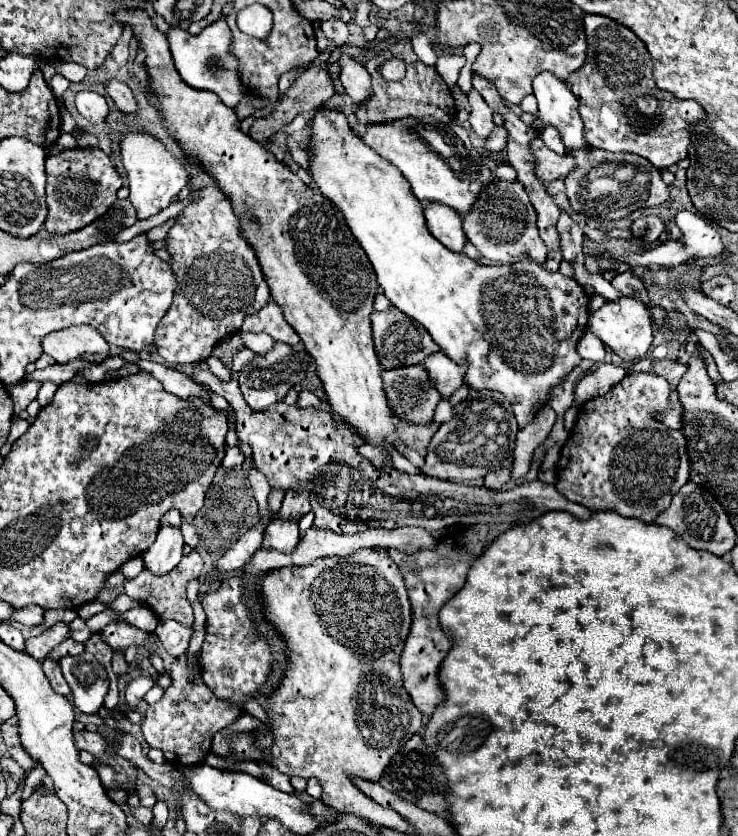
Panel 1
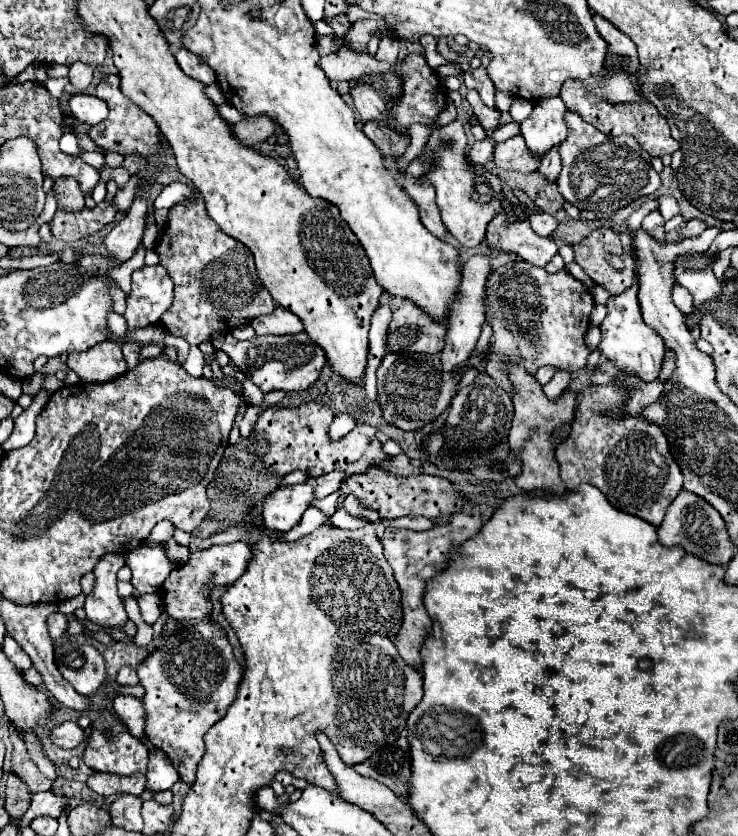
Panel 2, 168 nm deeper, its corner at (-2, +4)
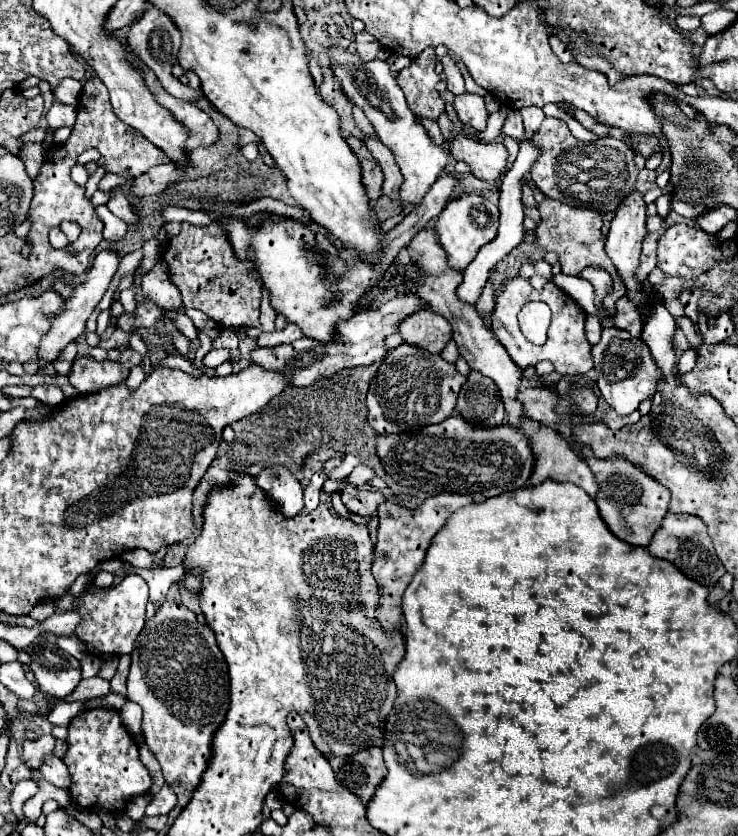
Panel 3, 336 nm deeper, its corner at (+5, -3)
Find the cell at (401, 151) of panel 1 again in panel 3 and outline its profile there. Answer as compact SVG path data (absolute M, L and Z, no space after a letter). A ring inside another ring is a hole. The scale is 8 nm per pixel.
M469 195L469 197L461 197L461 199L455 199L455 201L449 201L447 207L443 209L443 213L439 215L439 221L437 221L439 243L441 243L441 247L447 253L449 267L457 269L457 271L463 271L475 259L477 251L483 245L487 245L489 241L495 239L497 227L499 227L499 209L497 209L497 205L489 203L487 199L477 197L477 195ZM473 209L481 209L481 211L485 211L489 215L489 223L485 227L477 227L473 223L473 217L471 217Z

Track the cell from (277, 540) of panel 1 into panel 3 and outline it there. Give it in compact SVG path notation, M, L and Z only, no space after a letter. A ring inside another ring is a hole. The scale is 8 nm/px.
M267 465L257 473L255 481L281 507L285 517L293 517L303 509L303 487L287 467Z

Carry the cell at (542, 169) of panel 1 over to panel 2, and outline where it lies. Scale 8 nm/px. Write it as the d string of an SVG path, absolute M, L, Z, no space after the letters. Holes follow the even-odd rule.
M522 134L496 144L492 160L504 170L518 170L518 172L536 172L540 168L540 160L532 154L522 138Z

